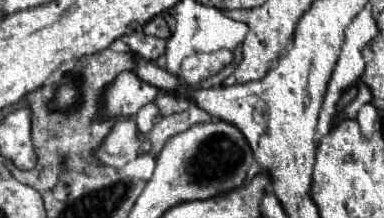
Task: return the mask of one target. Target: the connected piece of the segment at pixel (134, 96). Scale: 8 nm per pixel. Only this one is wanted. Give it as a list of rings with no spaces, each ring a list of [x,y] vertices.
[[[124,71],[104,93],[104,113],[106,117],[134,117],[156,95],[158,87],[142,81],[134,71]]]

